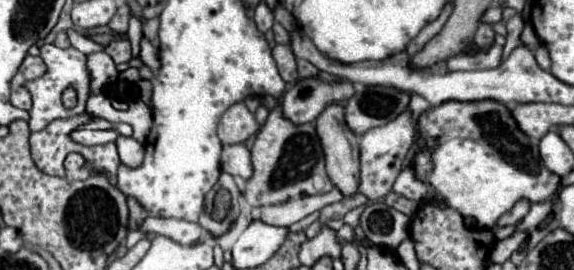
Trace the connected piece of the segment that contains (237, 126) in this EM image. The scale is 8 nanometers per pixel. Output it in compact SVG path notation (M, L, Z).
M244 102L232 104L224 112L224 116L218 124L218 136L220 136L222 144L246 142L256 130L258 130L258 122L256 122L254 114L246 108Z

